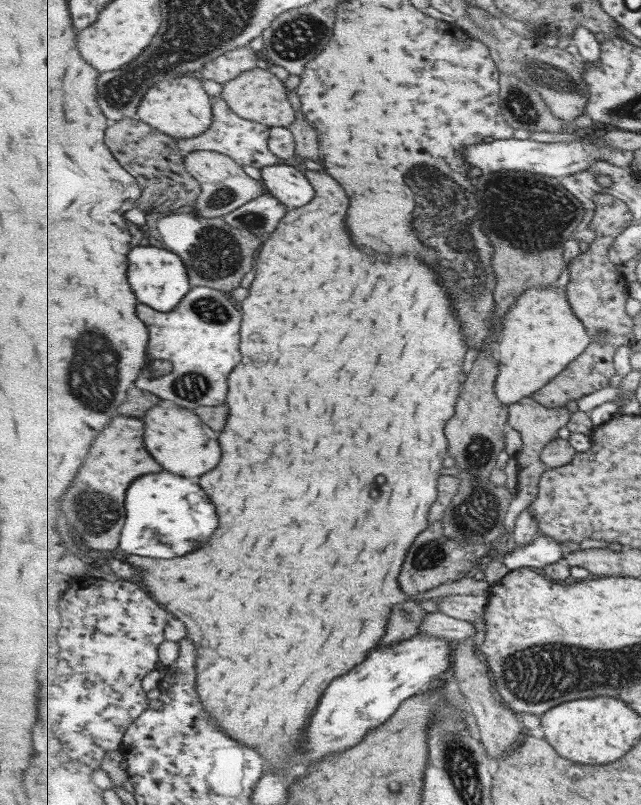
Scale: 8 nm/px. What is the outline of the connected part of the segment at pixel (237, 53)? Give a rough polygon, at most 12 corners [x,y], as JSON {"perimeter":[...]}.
{"perimeter":[[249,46],[207,63],[198,75],[225,85],[252,71],[259,56]]}

